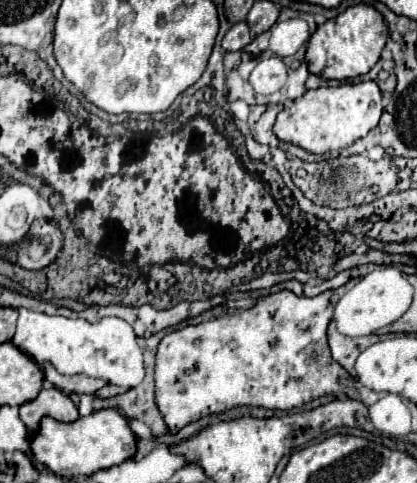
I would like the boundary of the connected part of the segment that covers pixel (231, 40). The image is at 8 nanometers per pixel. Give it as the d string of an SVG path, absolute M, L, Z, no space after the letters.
M238 22L234 28L228 30L228 34L222 40L222 50L224 52L238 52L246 48L252 42L252 34L246 22Z

